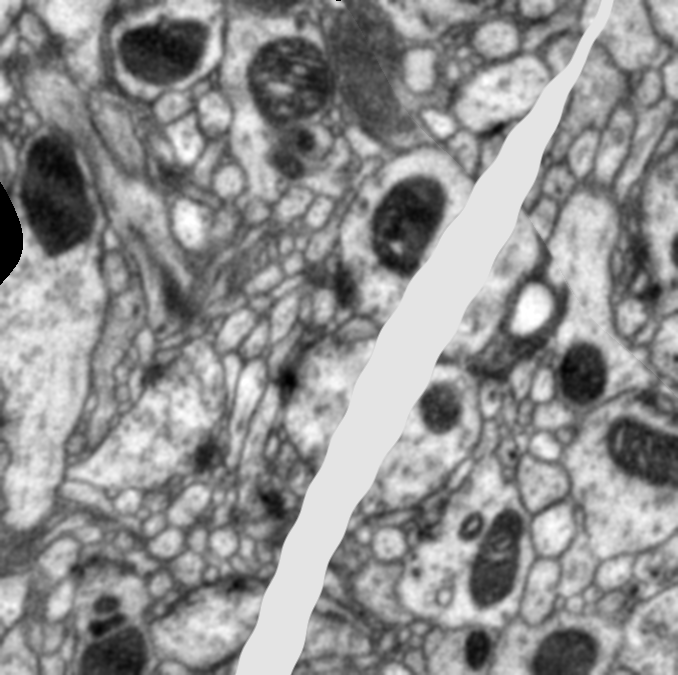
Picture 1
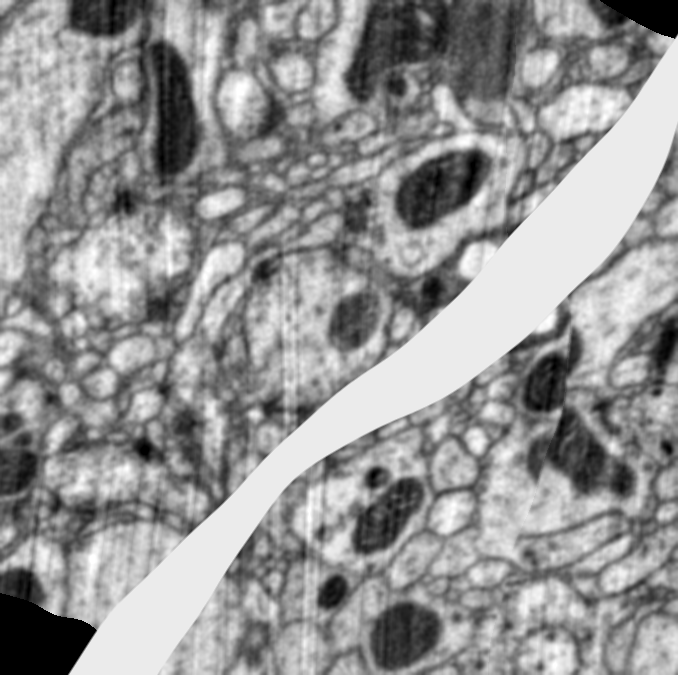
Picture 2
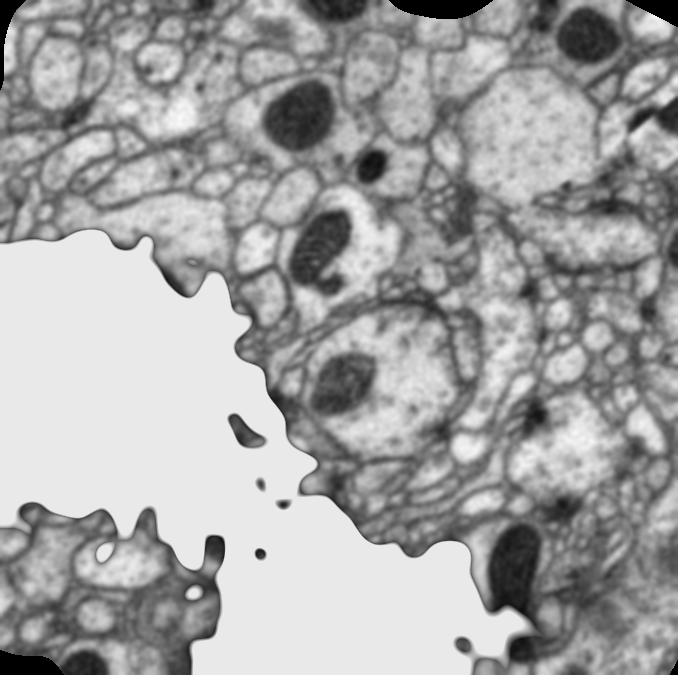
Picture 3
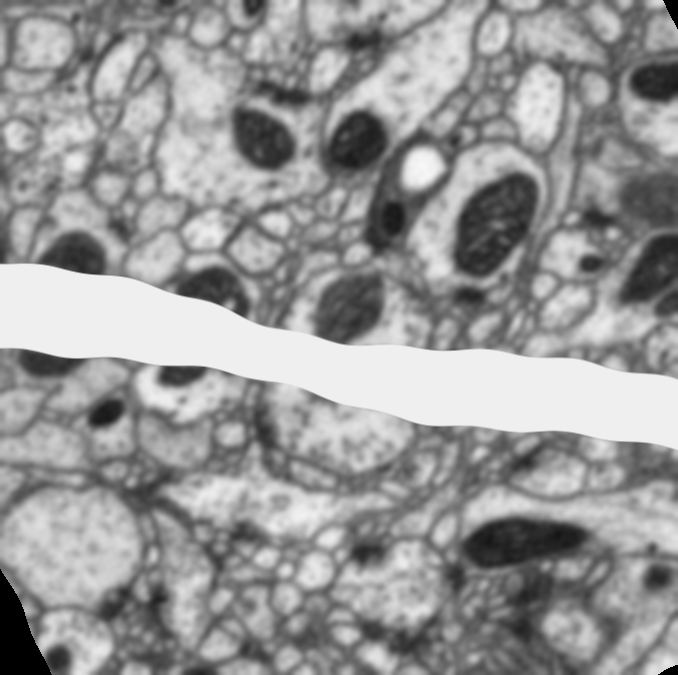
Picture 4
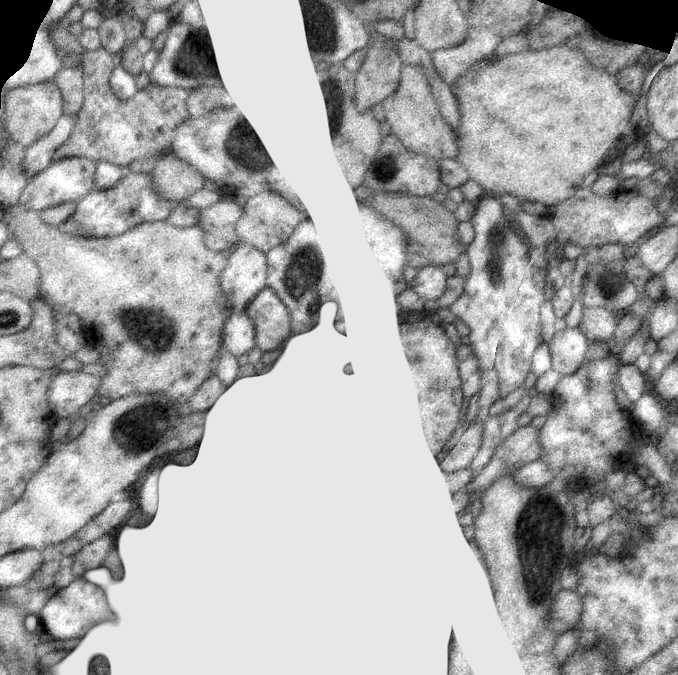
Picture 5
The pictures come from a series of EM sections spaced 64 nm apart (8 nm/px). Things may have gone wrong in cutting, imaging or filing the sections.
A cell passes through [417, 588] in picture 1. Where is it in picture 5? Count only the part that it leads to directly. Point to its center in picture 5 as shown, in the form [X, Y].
[315, 276]

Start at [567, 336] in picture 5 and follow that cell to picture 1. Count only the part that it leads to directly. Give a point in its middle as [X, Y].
[186, 509]

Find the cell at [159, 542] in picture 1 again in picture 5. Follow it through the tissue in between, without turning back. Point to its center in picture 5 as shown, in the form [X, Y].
[598, 323]

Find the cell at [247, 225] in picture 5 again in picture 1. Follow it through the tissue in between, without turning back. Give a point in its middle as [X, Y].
[539, 596]

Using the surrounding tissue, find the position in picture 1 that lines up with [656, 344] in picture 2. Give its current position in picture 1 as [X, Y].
[637, 278]

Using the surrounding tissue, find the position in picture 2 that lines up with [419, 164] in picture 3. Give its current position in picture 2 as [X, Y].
[293, 595]

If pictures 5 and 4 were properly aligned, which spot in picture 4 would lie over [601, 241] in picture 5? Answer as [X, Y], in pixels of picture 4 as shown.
[207, 589]

